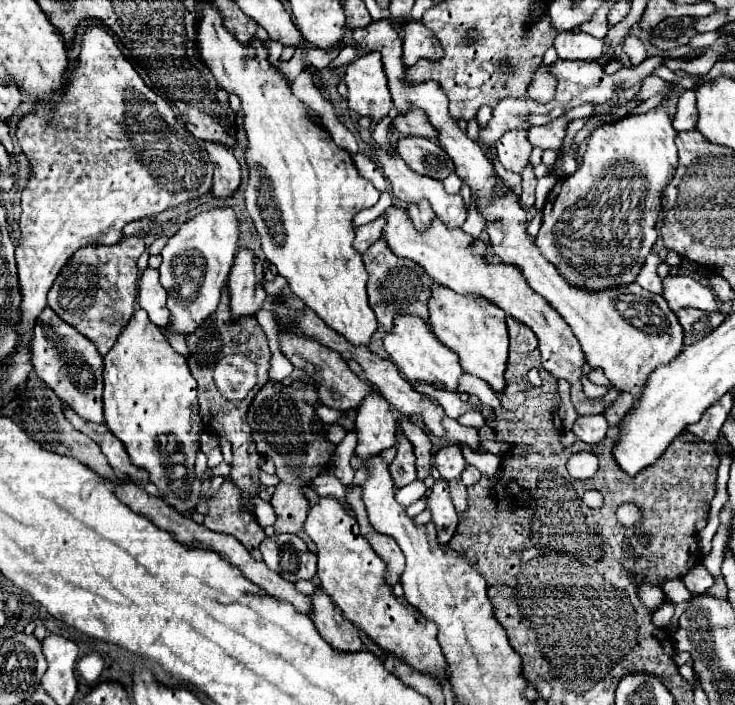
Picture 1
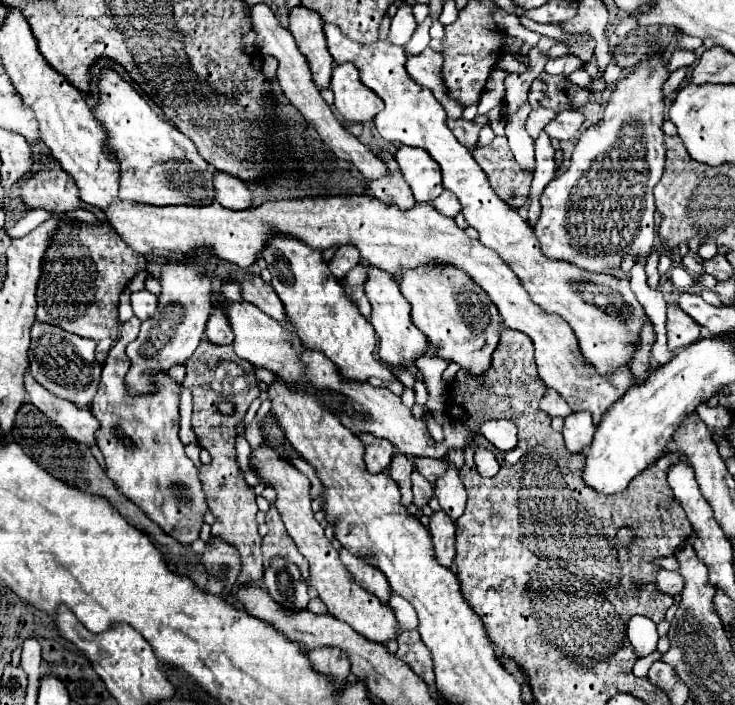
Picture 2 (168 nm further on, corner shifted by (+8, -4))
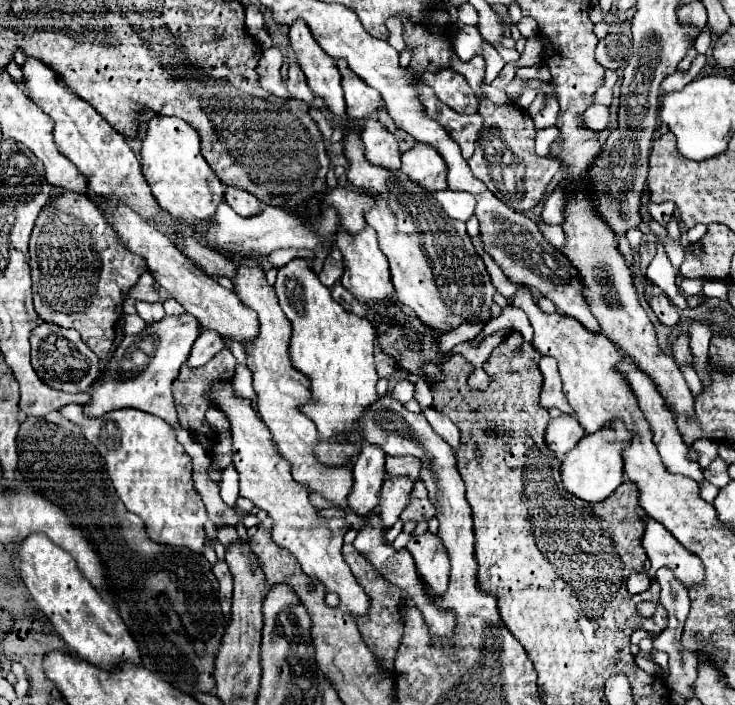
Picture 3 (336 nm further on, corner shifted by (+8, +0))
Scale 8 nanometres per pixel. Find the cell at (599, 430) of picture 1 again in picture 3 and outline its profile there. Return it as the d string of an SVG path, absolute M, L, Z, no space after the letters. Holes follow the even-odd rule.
M562 414L562 416L550 420L548 430L546 430L546 442L548 442L550 450L554 450L558 458L562 458L584 438L584 434L586 432L578 424L576 416Z

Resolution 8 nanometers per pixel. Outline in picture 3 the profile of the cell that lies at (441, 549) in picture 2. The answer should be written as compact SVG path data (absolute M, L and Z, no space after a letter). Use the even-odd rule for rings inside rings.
M426 530L424 534L410 540L406 548L416 562L418 574L428 584L428 590L434 596L442 596L448 588L450 574L450 558L442 540L434 532Z

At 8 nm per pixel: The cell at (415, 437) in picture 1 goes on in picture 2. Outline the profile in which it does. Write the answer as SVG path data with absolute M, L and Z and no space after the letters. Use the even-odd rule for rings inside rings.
M412 472L412 490L414 490L414 504L416 504L416 508L422 508L422 506L426 506L430 500L432 500L432 496L434 496L434 492L432 492L432 484L420 474L420 472Z

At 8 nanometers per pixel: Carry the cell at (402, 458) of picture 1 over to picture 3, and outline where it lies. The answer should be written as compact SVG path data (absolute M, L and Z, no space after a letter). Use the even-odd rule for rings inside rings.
M388 476L380 494L380 516L386 528L392 528L408 504L408 496L412 492L412 480L406 476Z

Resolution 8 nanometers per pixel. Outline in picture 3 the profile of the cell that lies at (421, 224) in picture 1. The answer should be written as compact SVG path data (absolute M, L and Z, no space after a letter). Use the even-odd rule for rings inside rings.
M366 120L362 130L362 142L364 142L364 156L370 164L386 168L386 170L398 170L400 168L400 150L396 138L382 128L378 120Z

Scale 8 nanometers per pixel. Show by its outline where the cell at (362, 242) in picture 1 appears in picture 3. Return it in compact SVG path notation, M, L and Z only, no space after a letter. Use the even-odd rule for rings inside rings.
M334 248L334 250L328 254L328 258L326 258L324 262L326 262L326 264L324 264L322 270L318 272L318 278L320 278L320 282L322 282L324 286L332 288L332 284L334 284L336 280L340 280L340 276L344 274L344 266L342 266L342 254L340 254L340 250Z

